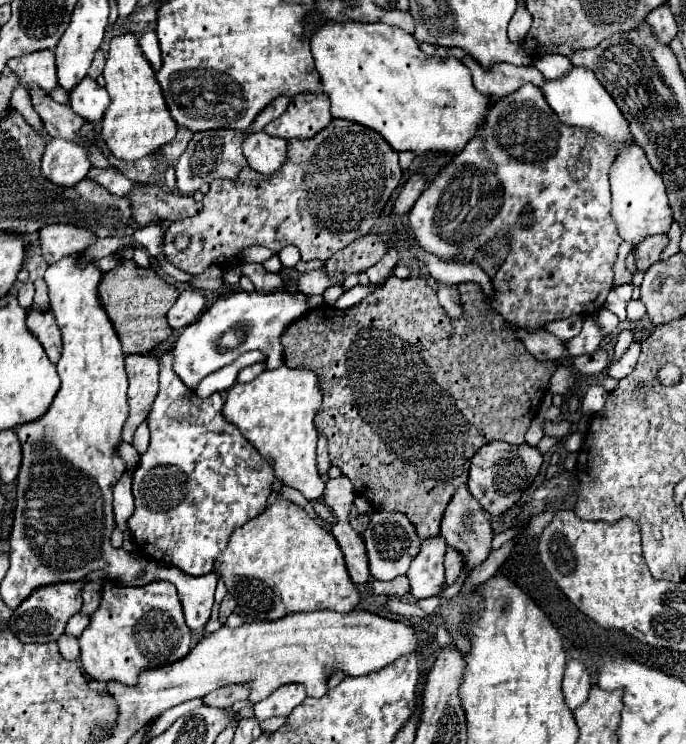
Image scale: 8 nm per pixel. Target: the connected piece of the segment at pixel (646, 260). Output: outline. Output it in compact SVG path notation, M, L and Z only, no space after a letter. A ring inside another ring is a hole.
M662 233L658 237L646 237L642 245L636 245L634 257L638 261L638 271L646 271L650 265L654 265L660 259L660 253L666 249L668 241L668 235Z

